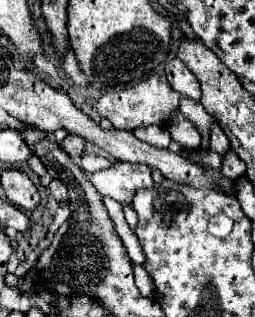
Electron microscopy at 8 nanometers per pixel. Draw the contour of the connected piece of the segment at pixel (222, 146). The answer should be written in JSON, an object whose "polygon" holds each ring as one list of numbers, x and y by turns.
{"polygon":[[217,122,213,124,213,130,211,130,211,138,209,138,209,148,211,150,215,150,217,154,221,154,221,156,225,156,227,152,229,152,229,140,225,138,225,134,223,134,223,130,217,126]]}

